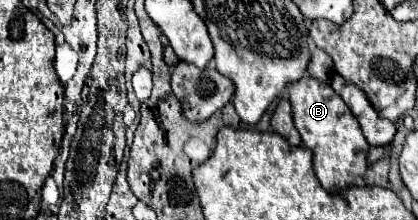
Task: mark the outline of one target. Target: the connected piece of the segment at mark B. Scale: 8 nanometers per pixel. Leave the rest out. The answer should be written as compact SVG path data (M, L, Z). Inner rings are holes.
M303 75L299 81L291 81L287 85L287 93L293 107L295 127L301 133L303 145L313 151L313 169L321 185L325 189L345 189L361 181L367 171L369 143L365 141L357 119L353 113L349 113L349 107L343 103L343 99L333 93L329 83L311 75Z

